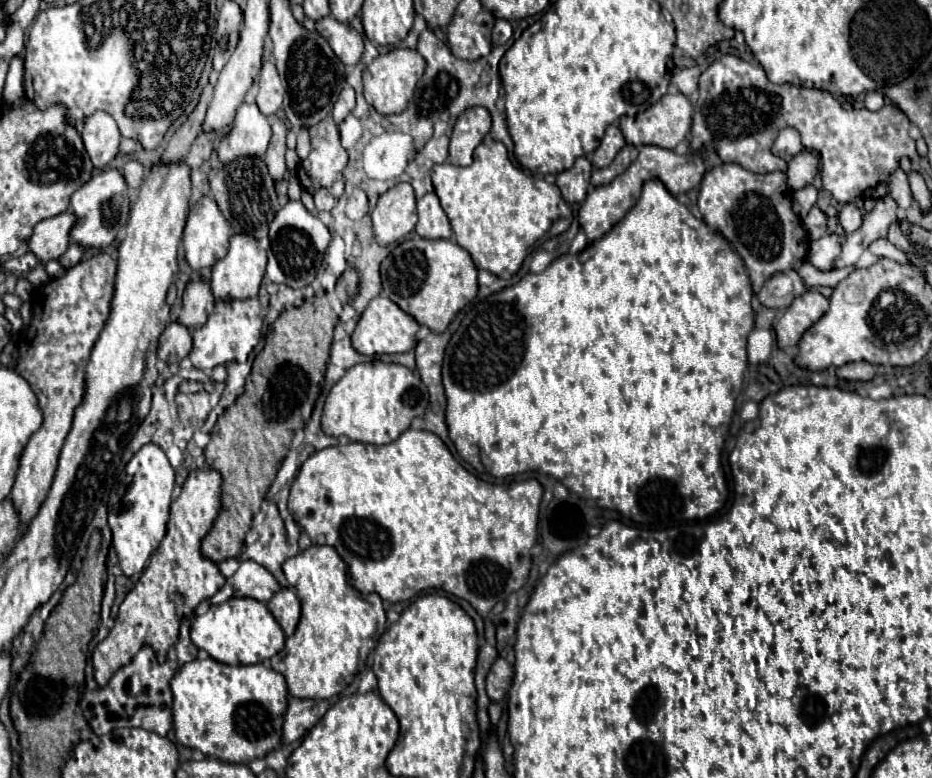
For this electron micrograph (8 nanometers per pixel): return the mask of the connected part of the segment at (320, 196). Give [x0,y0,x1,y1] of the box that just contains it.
[313,189,335,211]

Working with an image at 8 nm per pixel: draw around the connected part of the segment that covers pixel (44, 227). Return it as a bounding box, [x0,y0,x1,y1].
[29,211,75,261]

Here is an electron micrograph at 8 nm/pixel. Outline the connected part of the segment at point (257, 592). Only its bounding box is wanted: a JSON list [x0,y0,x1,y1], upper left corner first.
[211,561,281,603]

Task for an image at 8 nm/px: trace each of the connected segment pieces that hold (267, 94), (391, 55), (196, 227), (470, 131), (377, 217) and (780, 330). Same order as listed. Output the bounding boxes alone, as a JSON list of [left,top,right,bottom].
[[257,61,285,117],[363,49,425,113],[183,197,231,269],[449,107,491,165],[371,183,417,247],[773,291,829,349]]

